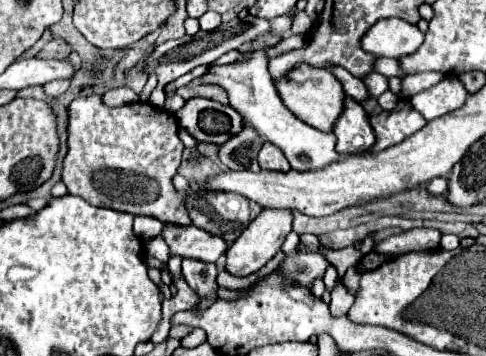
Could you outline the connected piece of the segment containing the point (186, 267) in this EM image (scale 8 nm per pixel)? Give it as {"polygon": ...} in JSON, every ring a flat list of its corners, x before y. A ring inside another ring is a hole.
{"polygon":[[184,258,182,260,182,274,186,278,186,282,198,292,202,294,202,302,200,302,200,310,208,308,214,300,216,300,216,264,208,264,208,262,200,262,196,258]]}

